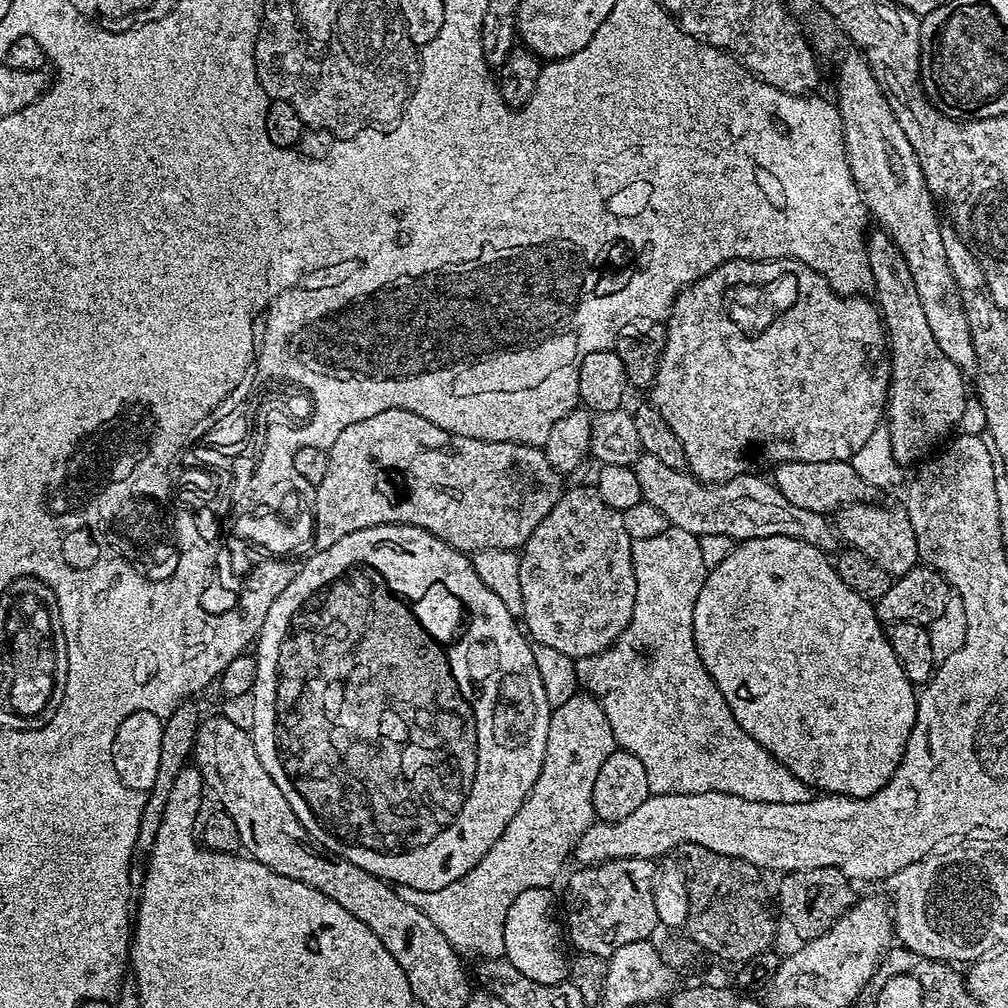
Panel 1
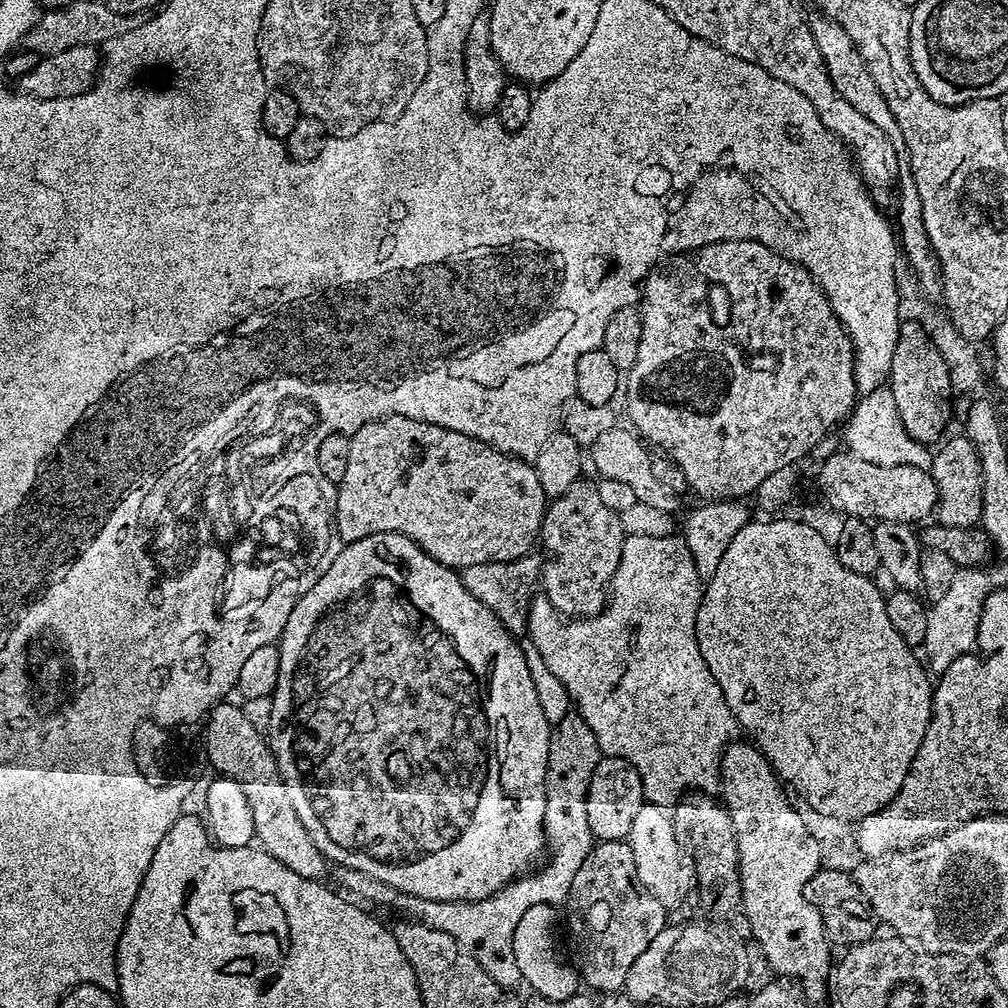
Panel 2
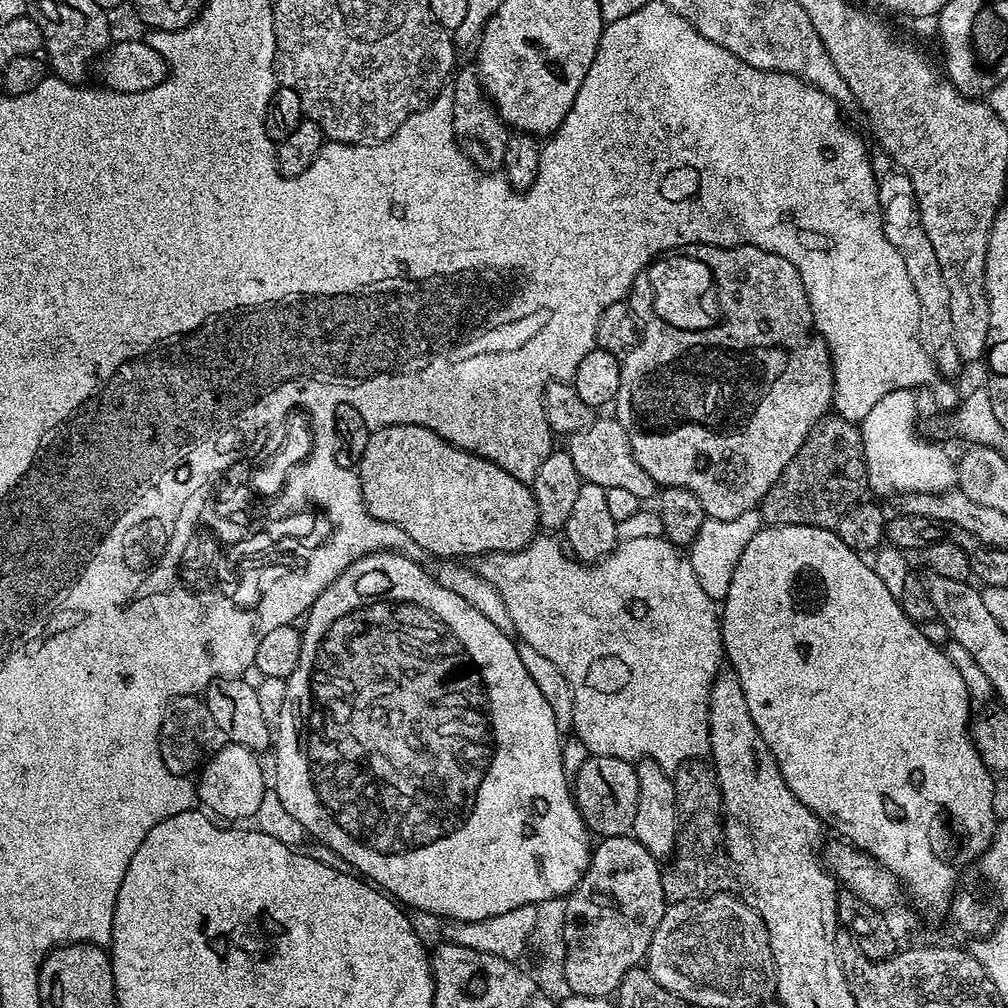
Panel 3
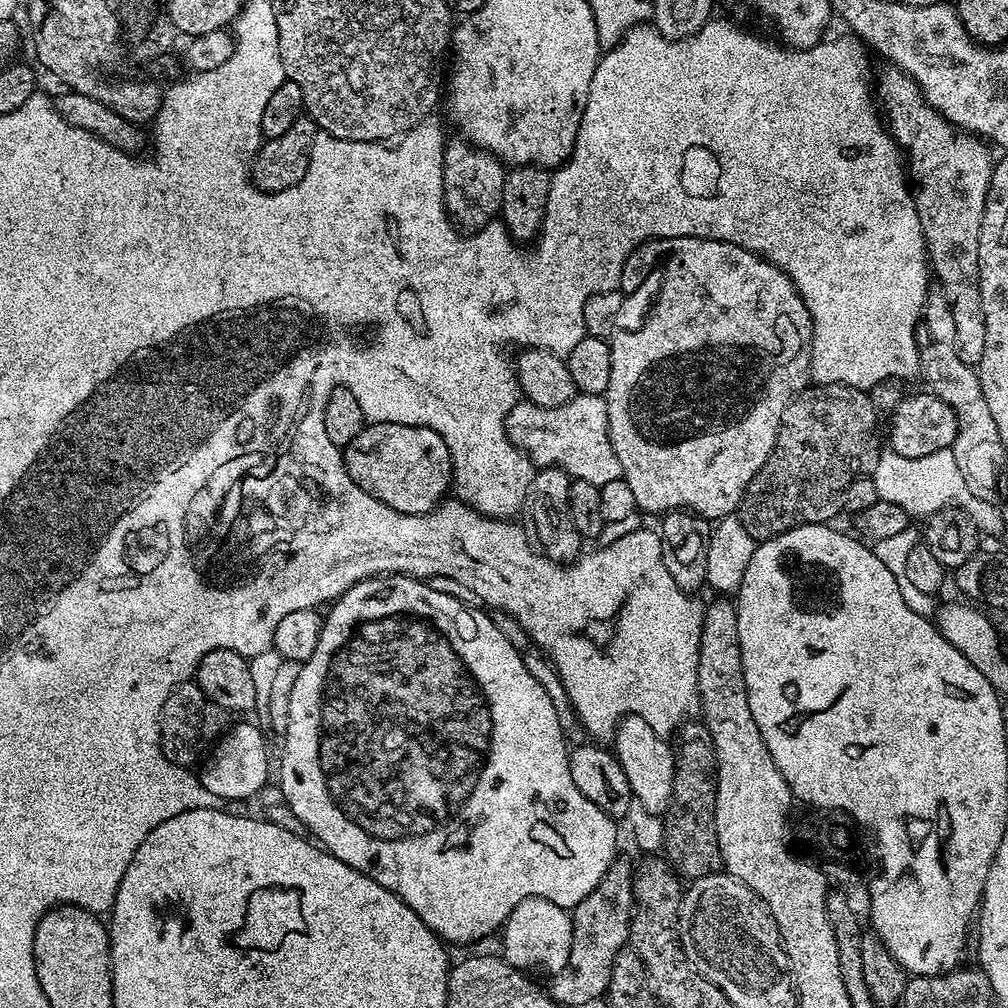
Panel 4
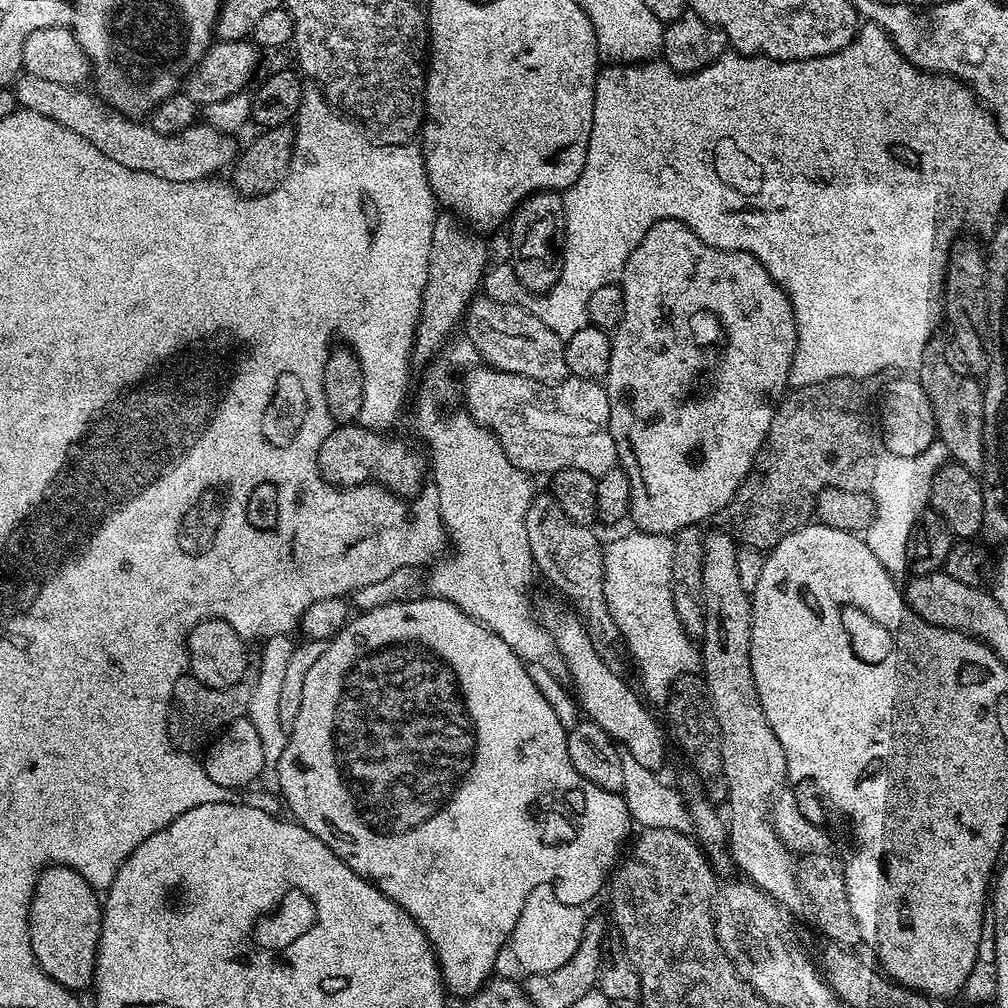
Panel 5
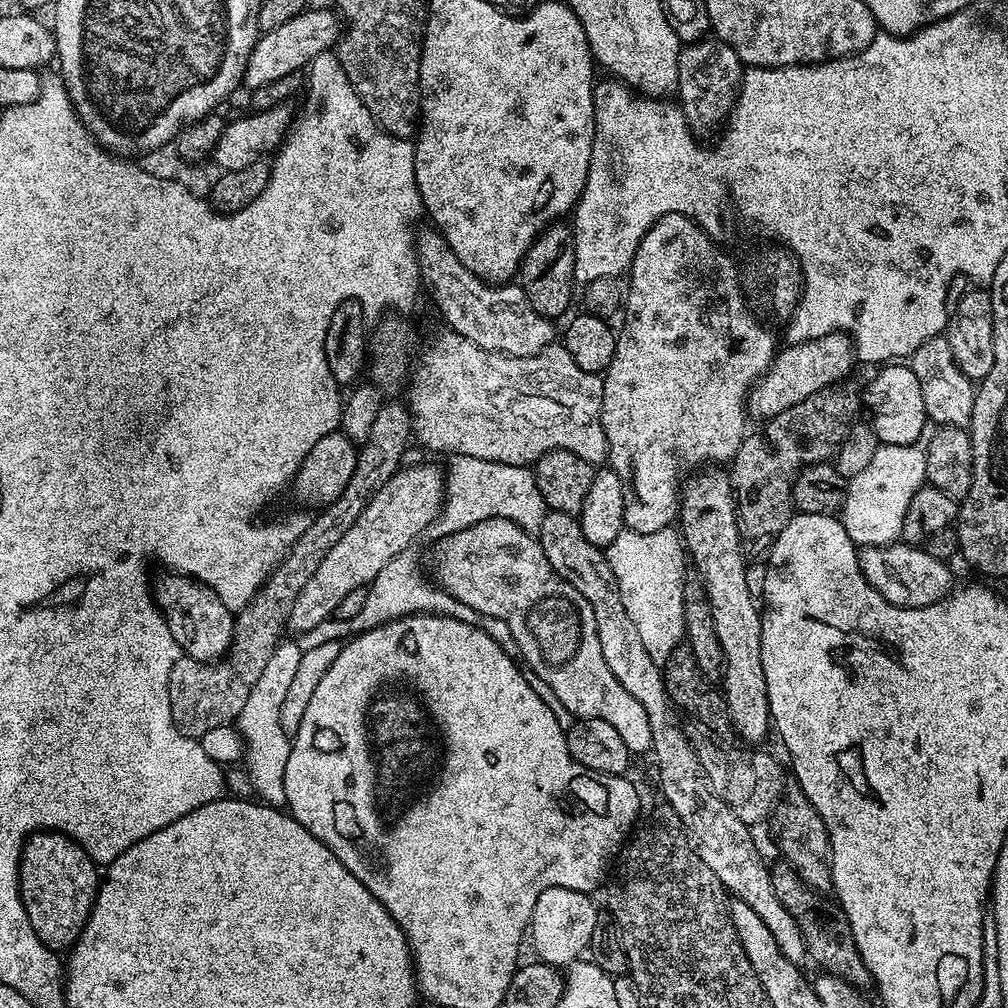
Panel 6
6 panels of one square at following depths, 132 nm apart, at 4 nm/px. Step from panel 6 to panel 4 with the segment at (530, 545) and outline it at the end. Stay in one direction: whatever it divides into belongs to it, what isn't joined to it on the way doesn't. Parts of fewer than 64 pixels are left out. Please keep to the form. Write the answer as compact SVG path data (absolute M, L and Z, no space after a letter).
M627 715L616 725L614 733L614 755L626 774L626 782L630 782L635 801L640 802L648 812L667 813L672 803L672 787L674 786L674 770L676 758L674 748L668 745L665 737L650 730L650 725L640 716Z

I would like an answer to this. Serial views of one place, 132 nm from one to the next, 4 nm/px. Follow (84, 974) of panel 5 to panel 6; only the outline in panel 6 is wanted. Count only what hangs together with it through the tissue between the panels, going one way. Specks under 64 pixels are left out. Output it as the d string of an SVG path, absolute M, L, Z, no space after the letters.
M37 832L24 843L20 851L20 897L34 934L49 951L60 954L75 944L92 912L97 887L97 865L84 853L84 847L63 832Z

